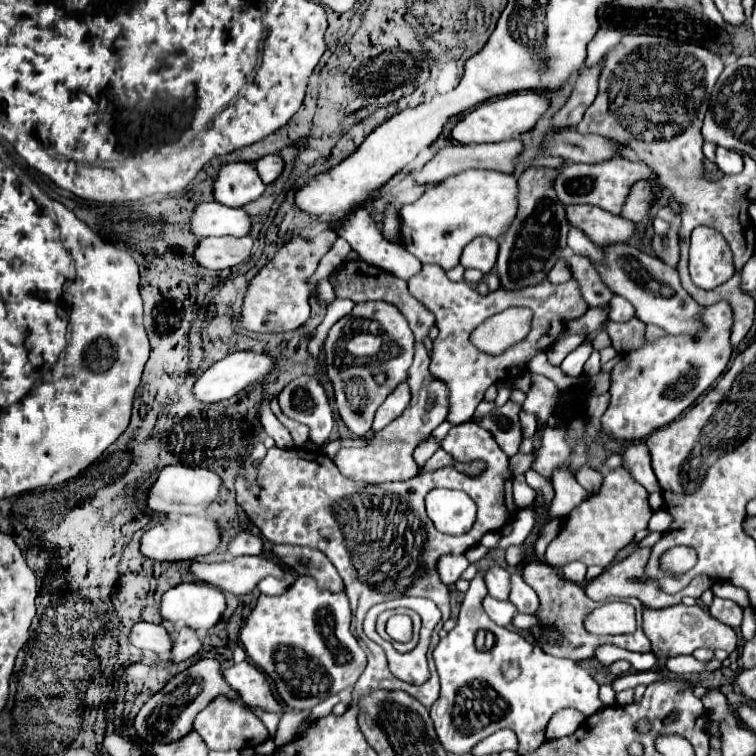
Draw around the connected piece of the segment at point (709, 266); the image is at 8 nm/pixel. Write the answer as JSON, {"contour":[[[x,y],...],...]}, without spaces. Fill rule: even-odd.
{"contour":[[[697,227],[691,235],[689,253],[689,275],[693,283],[701,289],[713,289],[731,279],[733,273],[731,251],[725,239],[709,227]]]}

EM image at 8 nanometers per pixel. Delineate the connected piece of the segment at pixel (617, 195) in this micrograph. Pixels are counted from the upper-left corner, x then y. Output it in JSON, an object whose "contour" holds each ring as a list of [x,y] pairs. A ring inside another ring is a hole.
{"contour":[[[615,157],[613,161],[601,161],[601,163],[569,163],[567,161],[557,169],[555,193],[563,205],[587,203],[587,205],[597,205],[613,215],[619,215],[631,185],[639,179],[655,179],[653,171],[641,161],[627,161],[621,157]]]}

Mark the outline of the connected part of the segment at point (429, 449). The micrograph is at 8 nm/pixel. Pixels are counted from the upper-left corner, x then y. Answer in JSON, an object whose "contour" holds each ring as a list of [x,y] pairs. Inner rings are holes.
{"contour":[[[427,439],[427,441],[419,443],[413,453],[415,463],[417,463],[419,467],[423,467],[425,461],[427,461],[437,449],[439,449],[439,441],[435,441],[435,439]]]}

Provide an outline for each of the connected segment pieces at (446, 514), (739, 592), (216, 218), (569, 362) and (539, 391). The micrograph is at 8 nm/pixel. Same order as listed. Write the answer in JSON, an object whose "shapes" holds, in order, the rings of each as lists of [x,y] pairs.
{"shapes":[[[[433,489],[427,499],[427,515],[441,533],[461,535],[475,523],[475,503],[463,491]]],[[[715,583],[715,585],[711,587],[711,591],[713,591],[713,595],[715,595],[715,597],[731,599],[731,601],[735,601],[735,603],[737,603],[737,605],[741,605],[741,607],[749,605],[747,593],[745,593],[743,589],[739,589],[739,587],[729,585],[729,583]]],[[[217,201],[199,203],[189,219],[189,231],[197,237],[243,237],[249,233],[249,217],[243,209],[225,207]]],[[[587,338],[583,345],[579,345],[575,351],[571,351],[565,361],[561,363],[561,371],[567,375],[567,377],[579,377],[583,373],[583,365],[587,361],[587,357],[591,355],[593,351],[592,346],[593,339]]],[[[533,373],[533,387],[527,393],[527,399],[523,403],[523,411],[531,411],[539,417],[539,423],[545,423],[547,417],[553,413],[553,405],[557,401],[557,385],[549,381],[543,375]]]]}

